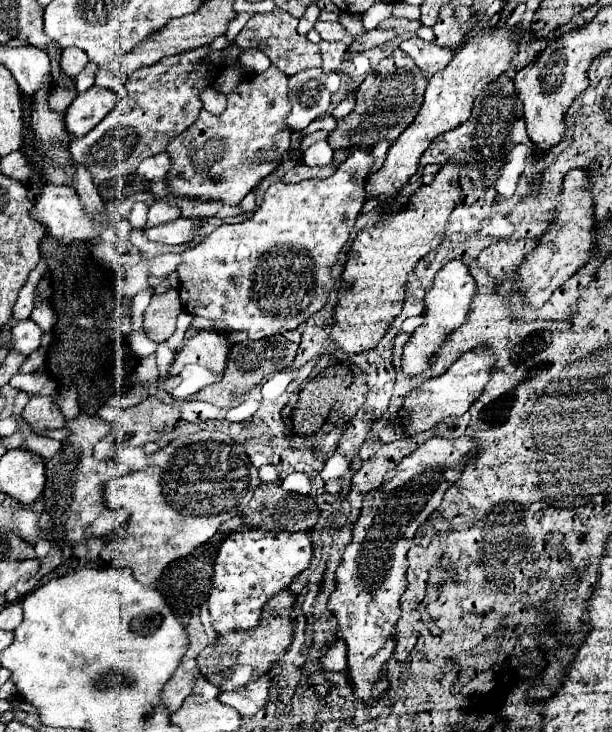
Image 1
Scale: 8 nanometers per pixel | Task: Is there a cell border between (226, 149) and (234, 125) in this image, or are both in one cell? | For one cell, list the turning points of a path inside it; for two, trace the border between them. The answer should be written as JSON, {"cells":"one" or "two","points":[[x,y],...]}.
{"cells":"one","points":[[234,137]]}

